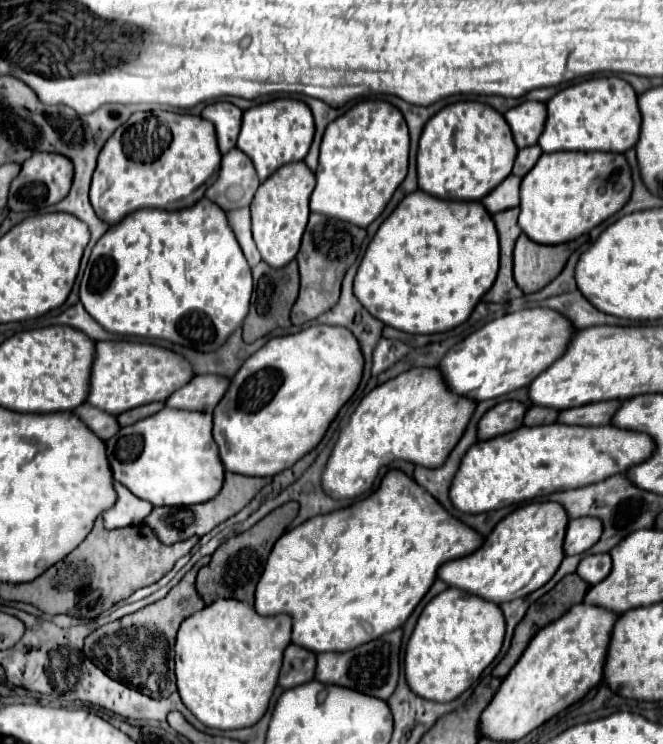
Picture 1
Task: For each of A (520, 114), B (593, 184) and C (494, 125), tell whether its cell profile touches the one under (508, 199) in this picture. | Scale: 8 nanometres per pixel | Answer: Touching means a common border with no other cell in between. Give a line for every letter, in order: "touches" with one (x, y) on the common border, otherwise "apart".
A: apart
B: touches (518, 192)
C: touches (496, 186)

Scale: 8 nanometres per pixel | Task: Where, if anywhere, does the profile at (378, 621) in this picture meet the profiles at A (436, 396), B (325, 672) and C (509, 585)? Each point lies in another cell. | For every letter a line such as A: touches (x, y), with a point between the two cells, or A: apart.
A: touches (361, 496)
B: touches (361, 644)
C: touches (459, 557)

